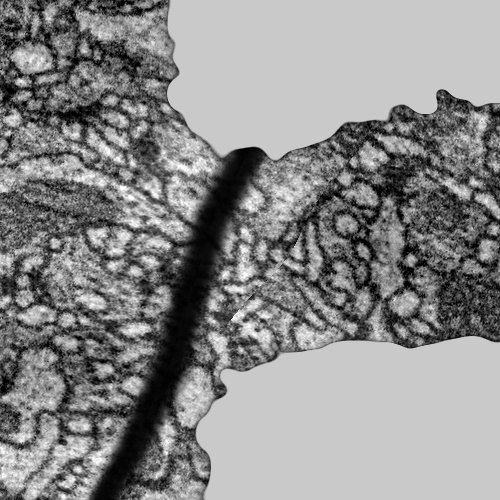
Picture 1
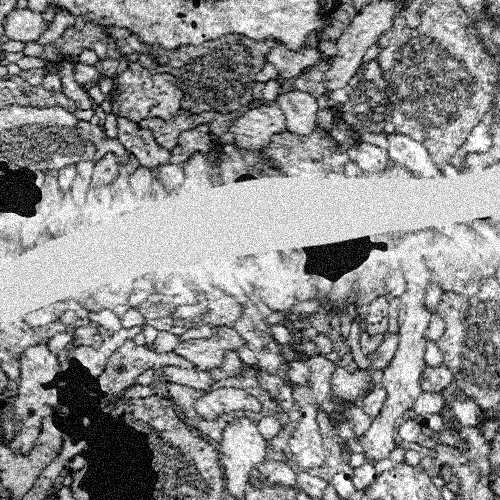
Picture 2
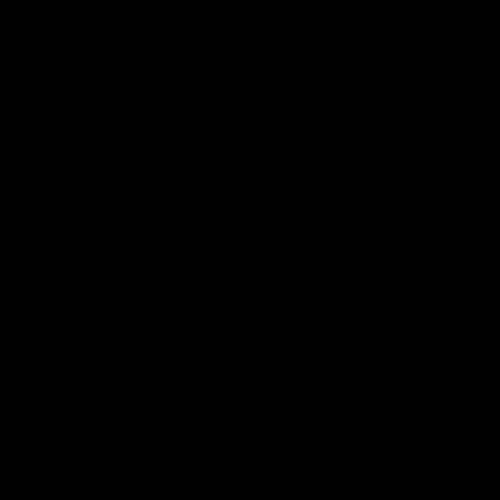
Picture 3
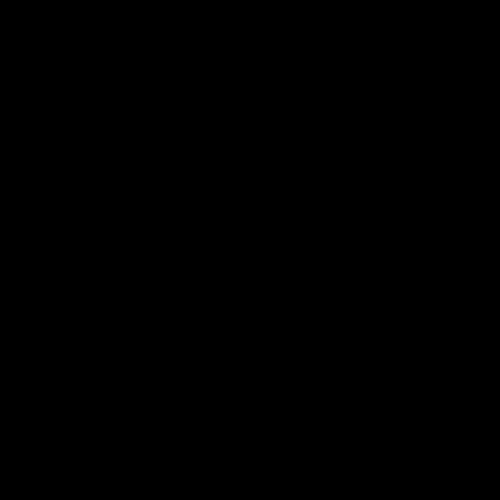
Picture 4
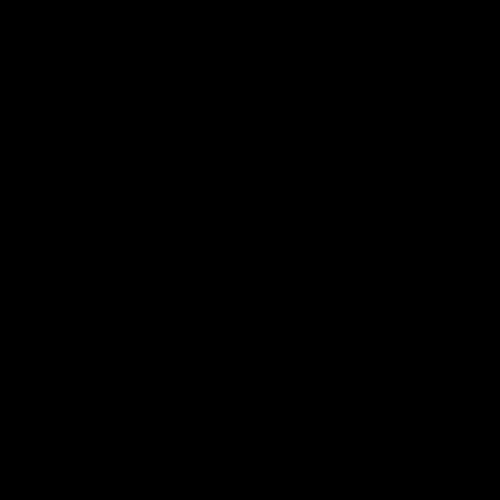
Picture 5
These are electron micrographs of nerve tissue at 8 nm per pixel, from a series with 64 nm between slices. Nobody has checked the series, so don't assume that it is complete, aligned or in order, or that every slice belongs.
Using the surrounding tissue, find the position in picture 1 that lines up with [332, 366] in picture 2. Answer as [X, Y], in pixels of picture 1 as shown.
[289, 318]

